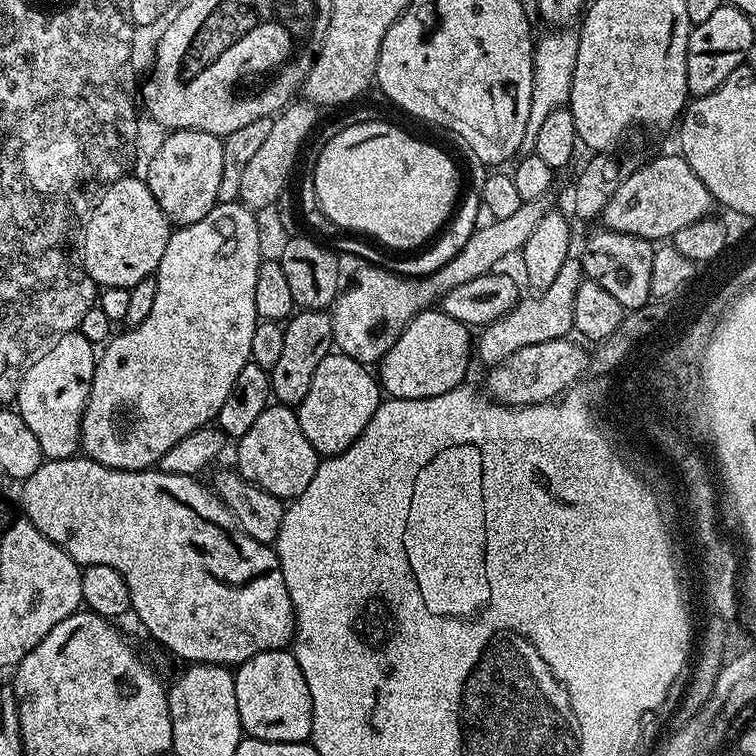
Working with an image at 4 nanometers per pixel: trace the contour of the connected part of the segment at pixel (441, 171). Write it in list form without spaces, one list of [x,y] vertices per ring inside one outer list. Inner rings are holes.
[[[384,120],[348,124],[341,132],[334,133],[325,142],[316,160],[316,169],[311,169],[310,175],[320,208],[337,229],[349,228],[352,231],[349,233],[363,234],[385,248],[416,250],[427,245],[448,223],[461,191],[456,164],[438,145],[427,144]]]

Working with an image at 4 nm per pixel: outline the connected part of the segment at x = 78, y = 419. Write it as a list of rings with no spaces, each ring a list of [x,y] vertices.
[[[78,330],[58,338],[50,354],[26,370],[14,401],[22,422],[30,426],[45,460],[65,460],[81,451],[80,427],[90,398],[90,386],[98,359],[97,349]]]

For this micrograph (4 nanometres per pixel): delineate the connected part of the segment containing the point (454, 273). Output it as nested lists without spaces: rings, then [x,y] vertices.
[[[547,199],[542,200],[526,200],[520,203],[518,210],[514,210],[514,214],[510,214],[510,218],[502,218],[495,220],[492,226],[485,228],[477,228],[476,233],[472,235],[466,242],[466,246],[462,246],[462,250],[458,250],[458,254],[454,254],[454,258],[450,258],[450,262],[446,262],[446,266],[442,266],[438,270],[434,270],[434,274],[429,276],[421,276],[419,278],[409,278],[407,276],[397,276],[394,272],[387,272],[381,268],[375,268],[373,264],[364,264],[353,274],[353,283],[350,290],[341,291],[336,297],[335,304],[330,309],[332,318],[332,342],[335,351],[346,354],[350,358],[354,358],[359,364],[365,366],[375,365],[390,350],[390,346],[394,346],[394,342],[398,342],[398,338],[402,334],[402,330],[406,330],[406,326],[412,319],[425,310],[431,309],[432,304],[443,299],[443,296],[450,290],[454,290],[454,286],[462,286],[462,282],[474,282],[474,278],[482,278],[488,272],[493,271],[497,267],[499,260],[504,260],[507,256],[512,256],[521,251],[526,242],[526,238],[530,238],[530,234],[534,234],[534,229],[538,227],[538,222],[542,222],[542,218],[550,210],[550,204]]]

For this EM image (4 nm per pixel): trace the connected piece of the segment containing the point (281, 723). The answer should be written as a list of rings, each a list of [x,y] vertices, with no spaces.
[[[270,650],[242,662],[235,669],[234,694],[238,694],[238,718],[240,727],[251,739],[266,742],[286,742],[299,744],[307,741],[312,735],[312,699],[310,686],[302,678],[302,670],[293,658],[291,651]]]

